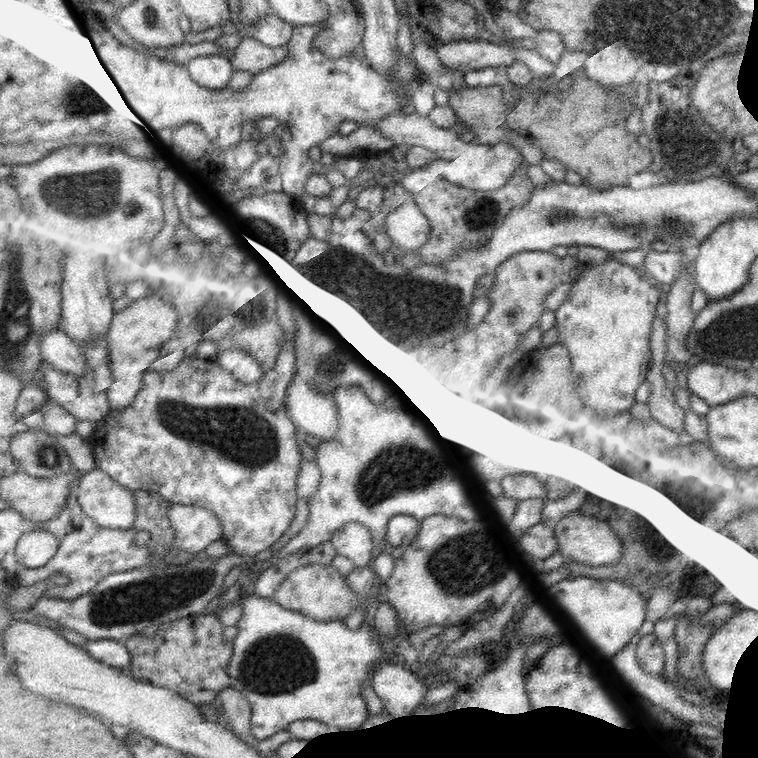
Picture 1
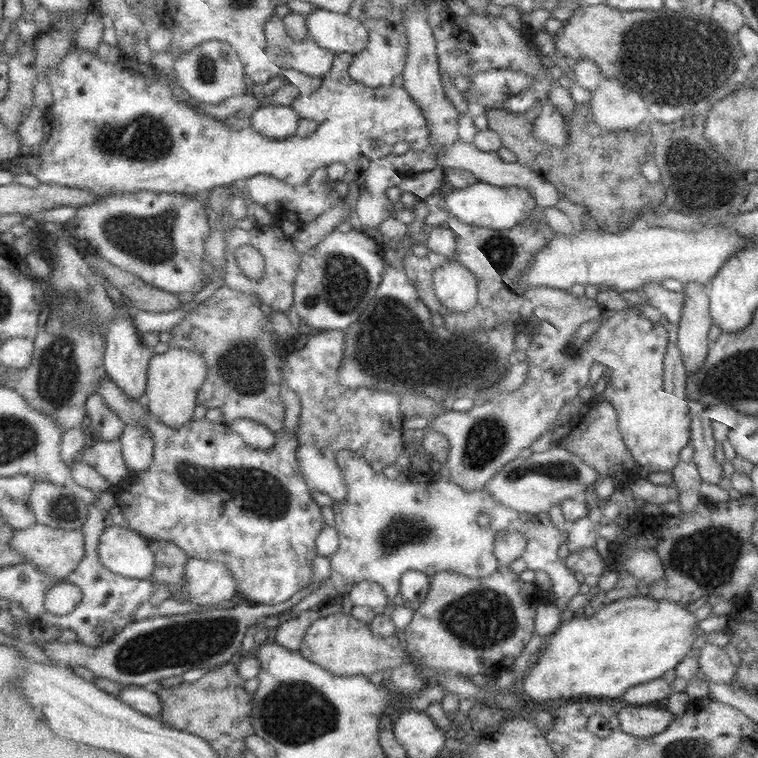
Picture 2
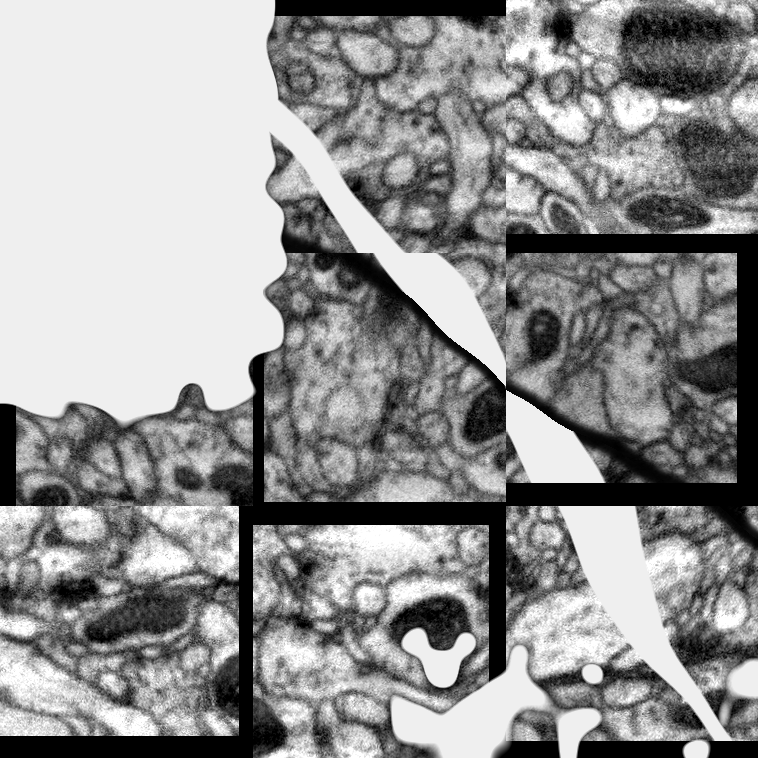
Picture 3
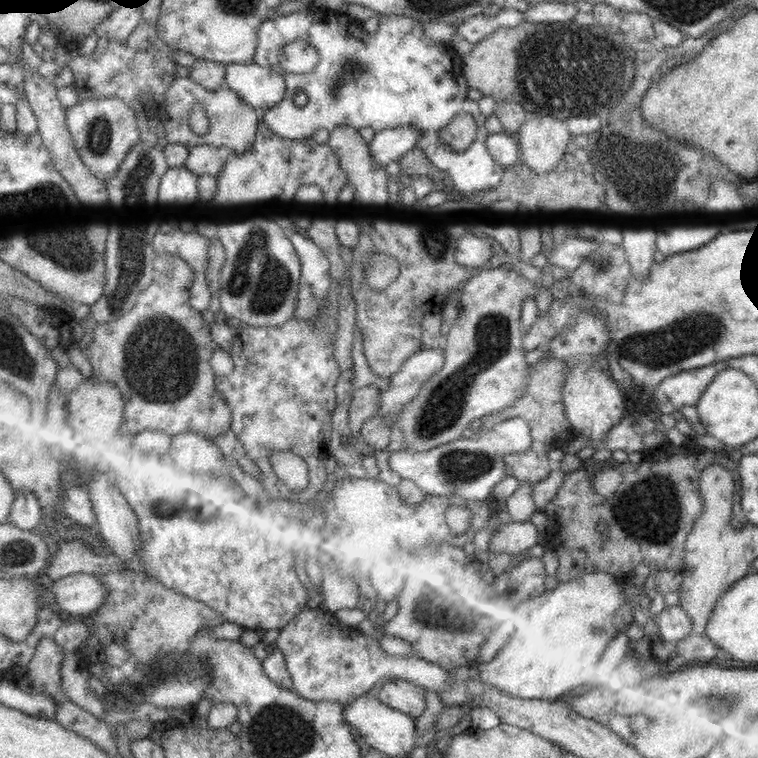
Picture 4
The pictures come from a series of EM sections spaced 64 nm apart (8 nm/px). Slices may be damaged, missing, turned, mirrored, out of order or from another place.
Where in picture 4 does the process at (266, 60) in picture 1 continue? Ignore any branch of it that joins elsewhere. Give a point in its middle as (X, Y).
(203, 160)

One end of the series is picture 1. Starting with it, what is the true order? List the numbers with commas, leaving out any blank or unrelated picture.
1, 2, 3, 4

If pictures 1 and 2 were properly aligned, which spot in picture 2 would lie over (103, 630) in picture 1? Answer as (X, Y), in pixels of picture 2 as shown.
(131, 677)

